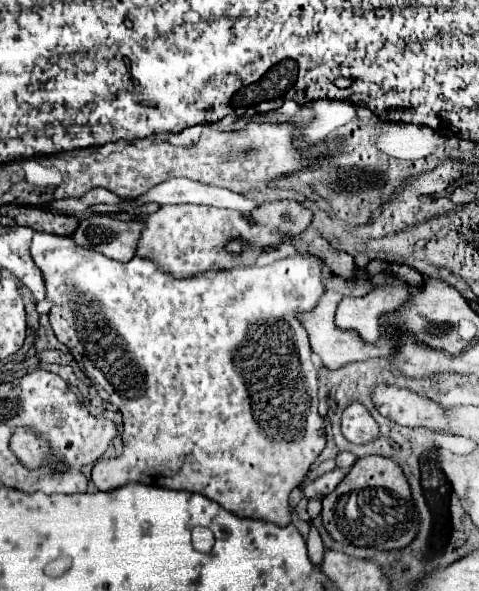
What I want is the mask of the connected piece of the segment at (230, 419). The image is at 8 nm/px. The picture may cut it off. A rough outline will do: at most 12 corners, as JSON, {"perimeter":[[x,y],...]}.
{"perimeter":[[34,233],[124,417],[100,491],[280,527],[326,445],[300,253],[174,279]]}

